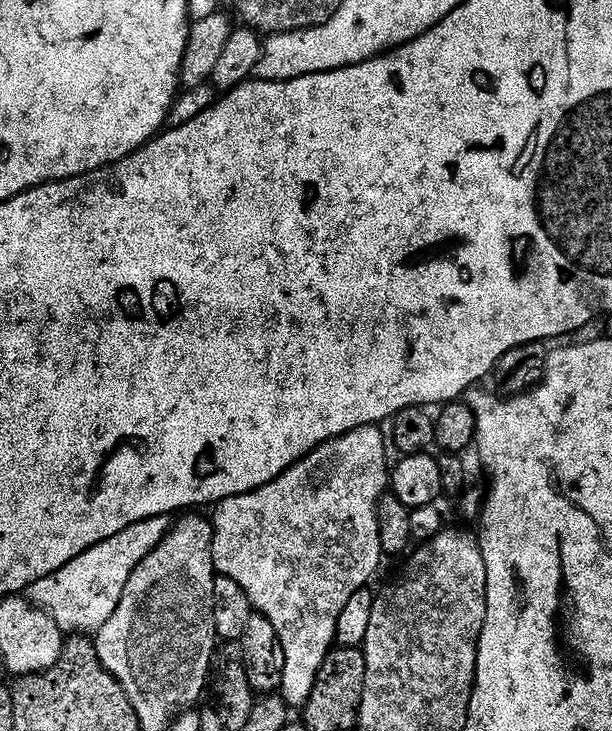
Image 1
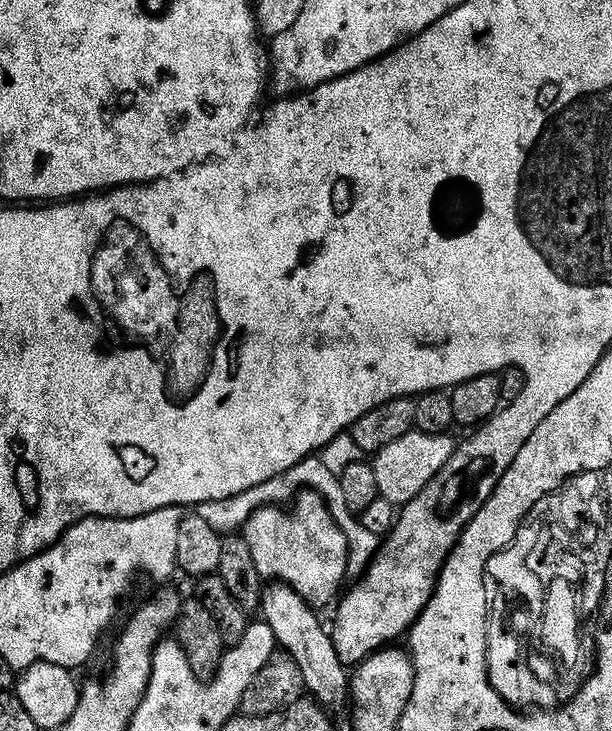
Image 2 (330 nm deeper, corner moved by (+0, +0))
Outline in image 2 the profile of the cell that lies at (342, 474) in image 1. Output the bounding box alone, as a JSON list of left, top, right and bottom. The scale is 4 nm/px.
[242,491,349,610]

